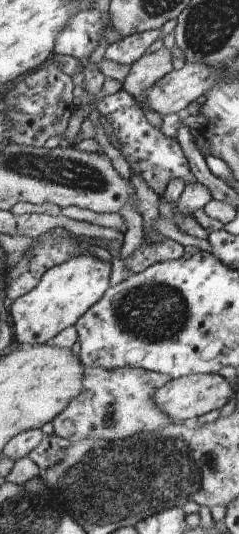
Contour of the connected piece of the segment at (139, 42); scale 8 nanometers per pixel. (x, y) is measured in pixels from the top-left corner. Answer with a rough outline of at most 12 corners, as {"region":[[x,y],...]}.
{"region":[[162,29],[126,36],[108,47],[104,57],[132,67]]}

